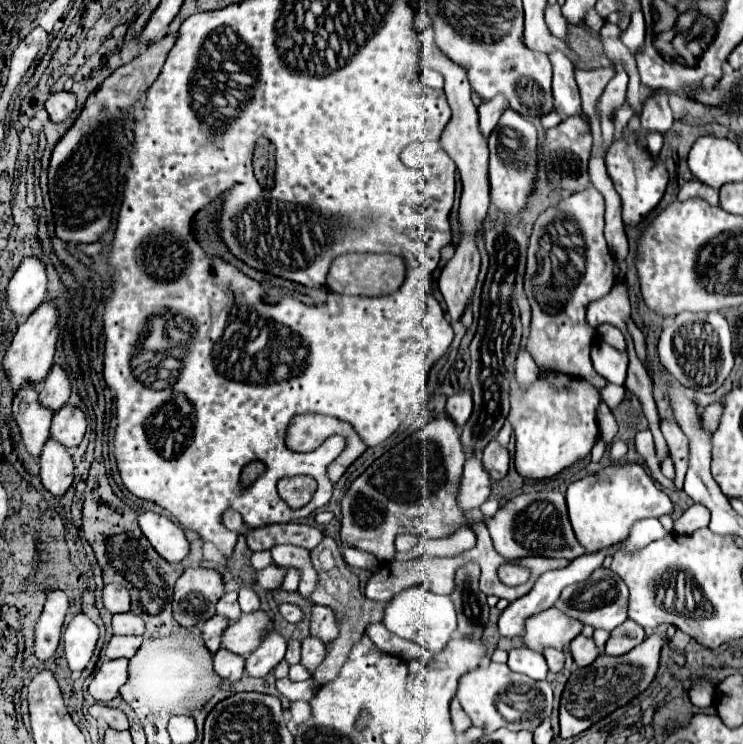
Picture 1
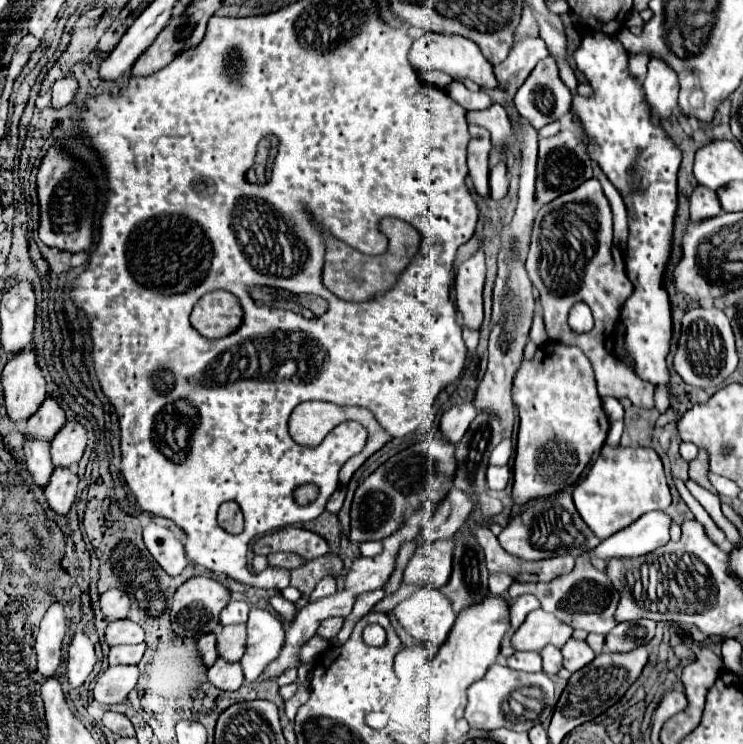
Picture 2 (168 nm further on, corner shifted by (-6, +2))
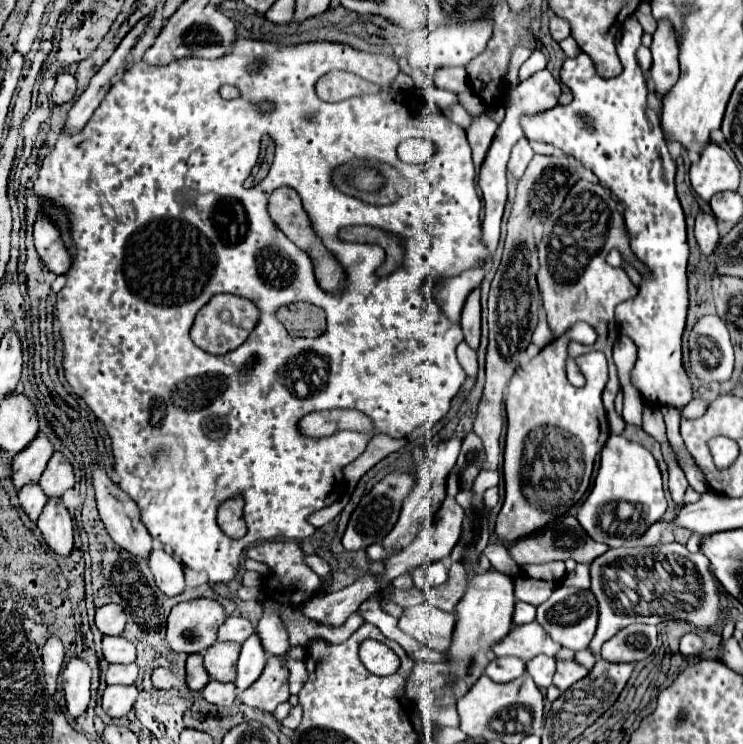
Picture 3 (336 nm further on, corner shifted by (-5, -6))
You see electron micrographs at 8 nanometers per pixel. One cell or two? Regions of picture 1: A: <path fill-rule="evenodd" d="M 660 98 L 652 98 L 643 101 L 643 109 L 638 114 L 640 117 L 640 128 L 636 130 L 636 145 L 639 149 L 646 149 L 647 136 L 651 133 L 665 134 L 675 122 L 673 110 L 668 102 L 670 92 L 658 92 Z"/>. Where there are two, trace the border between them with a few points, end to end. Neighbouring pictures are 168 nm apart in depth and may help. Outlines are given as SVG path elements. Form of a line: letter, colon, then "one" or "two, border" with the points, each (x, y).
A: one

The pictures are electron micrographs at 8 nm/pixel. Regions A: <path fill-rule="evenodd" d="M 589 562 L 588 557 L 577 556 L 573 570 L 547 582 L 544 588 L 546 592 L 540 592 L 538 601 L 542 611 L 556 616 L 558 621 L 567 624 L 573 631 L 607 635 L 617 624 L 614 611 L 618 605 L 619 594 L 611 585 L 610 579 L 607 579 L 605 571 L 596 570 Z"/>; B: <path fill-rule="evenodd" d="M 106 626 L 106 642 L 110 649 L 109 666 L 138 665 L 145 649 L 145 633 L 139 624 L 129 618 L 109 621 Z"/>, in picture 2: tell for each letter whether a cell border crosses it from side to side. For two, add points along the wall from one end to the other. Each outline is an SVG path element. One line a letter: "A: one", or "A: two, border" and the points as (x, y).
A: one
B: two, border (144, 643), (118, 644), (111, 647)

